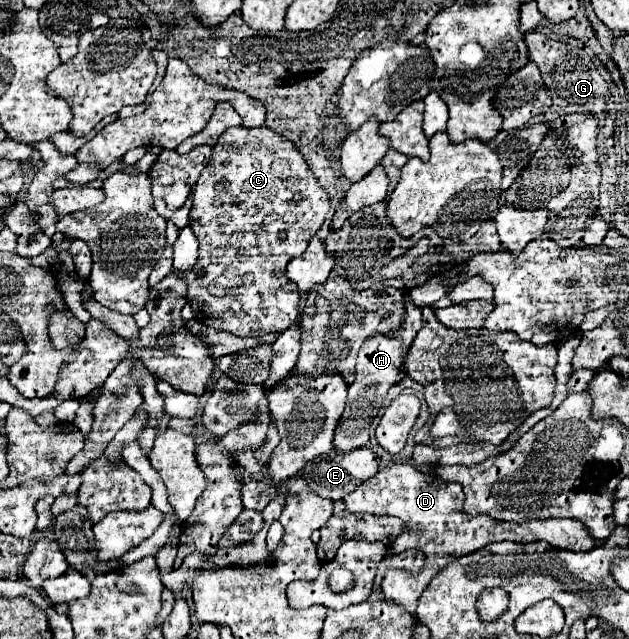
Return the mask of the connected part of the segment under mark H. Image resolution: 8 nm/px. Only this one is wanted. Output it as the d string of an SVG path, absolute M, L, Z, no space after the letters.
M403 294L403 304L405 304L405 314L407 316L403 318L401 326L395 332L387 334L387 336L385 334L375 334L375 336L367 338L365 344L359 350L355 382L349 386L347 406L345 406L345 412L339 420L337 432L335 432L335 450L337 452L351 452L355 448L367 446L371 420L379 414L389 388L401 380L399 374L405 370L403 364L405 364L407 352L411 348L411 342L415 340L417 332L421 330L421 308L413 304L409 294Z

